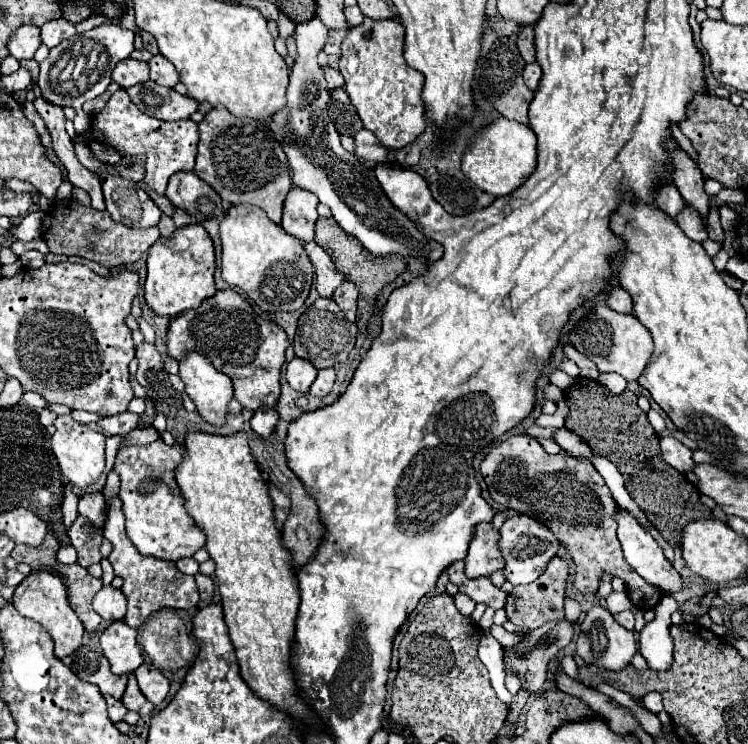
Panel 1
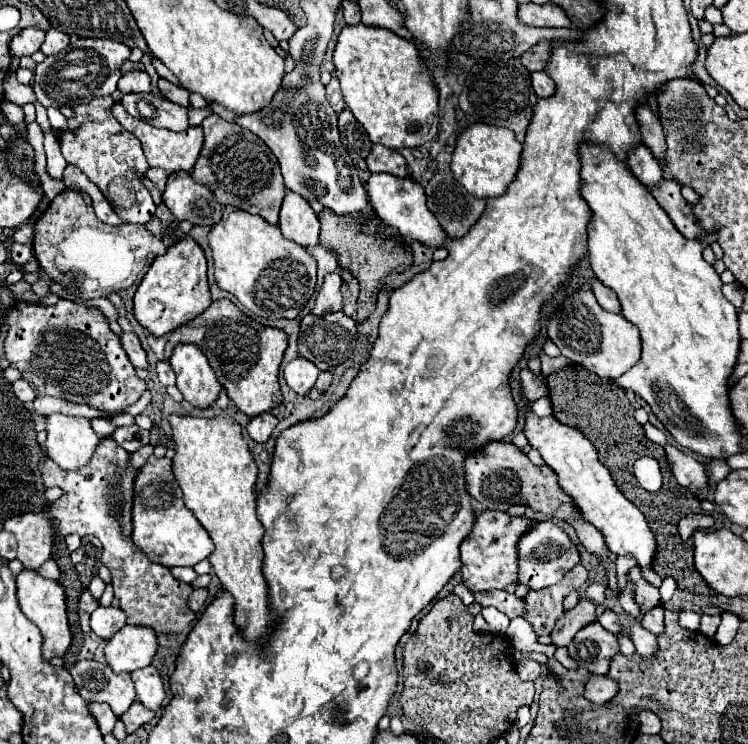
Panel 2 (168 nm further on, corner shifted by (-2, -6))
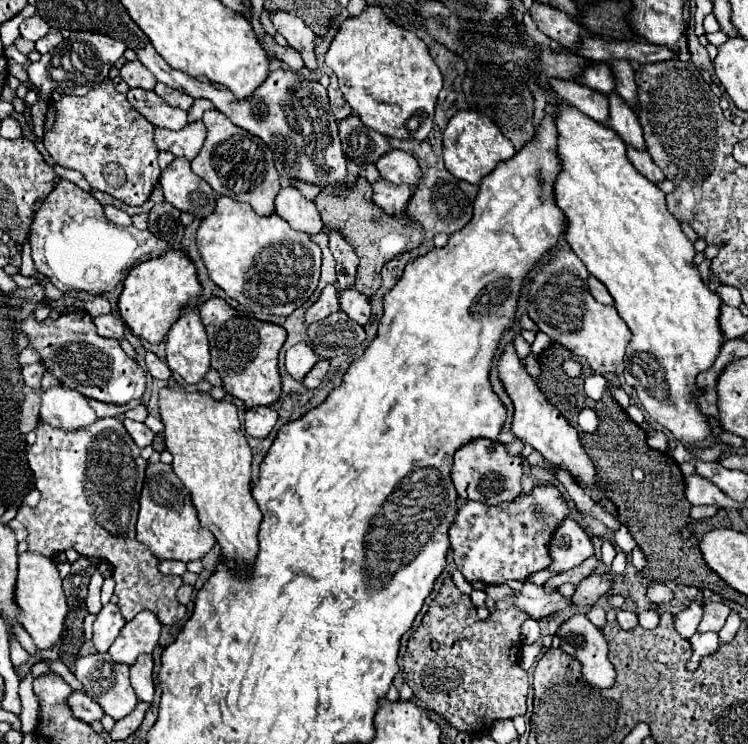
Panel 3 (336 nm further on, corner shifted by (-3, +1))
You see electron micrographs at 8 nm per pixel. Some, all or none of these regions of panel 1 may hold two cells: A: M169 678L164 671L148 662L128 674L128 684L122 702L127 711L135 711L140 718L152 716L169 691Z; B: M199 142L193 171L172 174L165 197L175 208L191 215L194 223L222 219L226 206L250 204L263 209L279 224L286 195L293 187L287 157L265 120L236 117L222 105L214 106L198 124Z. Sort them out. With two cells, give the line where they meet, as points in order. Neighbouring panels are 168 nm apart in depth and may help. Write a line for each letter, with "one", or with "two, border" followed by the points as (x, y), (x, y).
A: two, border (133, 673), (139, 690), (155, 705)
B: two, border (192, 171), (210, 187), (226, 205)

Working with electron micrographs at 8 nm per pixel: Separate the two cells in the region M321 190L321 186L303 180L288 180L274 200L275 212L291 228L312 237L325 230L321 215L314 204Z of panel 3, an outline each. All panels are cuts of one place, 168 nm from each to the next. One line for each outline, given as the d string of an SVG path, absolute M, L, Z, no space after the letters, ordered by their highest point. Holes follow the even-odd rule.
M291 179L288 180L287 184L300 190L301 194L303 194L303 197L306 198L307 201L315 201L317 195L319 195L322 190L321 186L310 184L303 180Z
M285 184L274 200L275 212L283 218L291 228L304 232L309 237L324 231L321 215L314 201L307 201L300 190Z

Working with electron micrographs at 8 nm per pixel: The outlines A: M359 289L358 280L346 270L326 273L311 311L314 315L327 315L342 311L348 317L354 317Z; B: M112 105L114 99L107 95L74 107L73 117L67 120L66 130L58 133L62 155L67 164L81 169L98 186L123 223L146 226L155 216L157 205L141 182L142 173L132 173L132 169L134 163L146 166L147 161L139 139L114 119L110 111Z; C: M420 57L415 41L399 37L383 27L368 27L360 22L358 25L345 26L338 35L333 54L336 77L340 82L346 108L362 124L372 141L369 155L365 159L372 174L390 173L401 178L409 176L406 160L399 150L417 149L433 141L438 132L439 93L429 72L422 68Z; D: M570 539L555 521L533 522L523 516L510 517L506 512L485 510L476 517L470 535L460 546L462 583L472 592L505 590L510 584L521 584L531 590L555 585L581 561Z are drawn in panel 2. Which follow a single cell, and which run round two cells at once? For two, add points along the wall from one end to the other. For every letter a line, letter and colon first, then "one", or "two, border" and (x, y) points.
A: two, border (340, 271), (342, 280), (340, 288), (342, 310)
B: one
C: two, border (372, 144), (378, 142), (398, 150)
D: two, border (533, 522), (519, 537), (517, 543), (517, 578), (519, 583)

